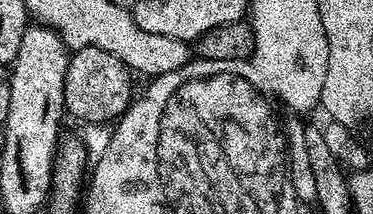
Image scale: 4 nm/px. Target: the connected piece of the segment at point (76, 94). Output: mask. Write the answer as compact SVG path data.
M87 47L72 51L68 56L68 68L64 74L64 109L69 116L81 119L81 124L106 123L111 124L120 118L132 104L134 91L132 92L133 72L114 53L106 53L106 49Z

